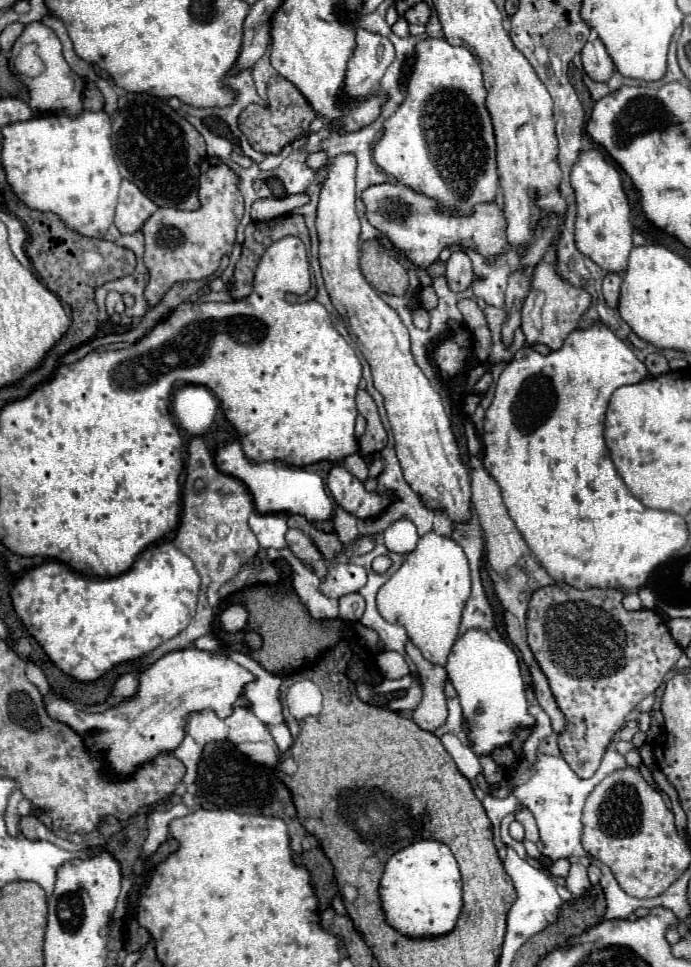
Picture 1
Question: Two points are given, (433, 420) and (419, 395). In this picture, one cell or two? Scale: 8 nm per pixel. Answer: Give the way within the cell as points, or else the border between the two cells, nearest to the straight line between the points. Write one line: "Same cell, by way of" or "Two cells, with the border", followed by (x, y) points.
Same cell, by way of (421, 417)

